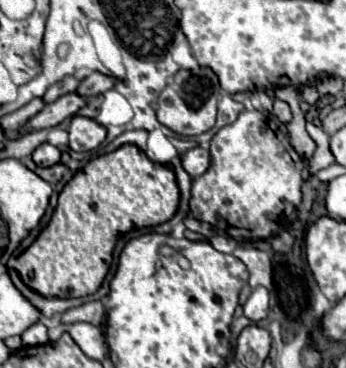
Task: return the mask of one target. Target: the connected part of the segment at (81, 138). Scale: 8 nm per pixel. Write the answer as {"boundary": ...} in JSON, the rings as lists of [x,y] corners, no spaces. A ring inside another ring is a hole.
{"boundary":[[[76,114],[72,118],[68,134],[70,134],[70,148],[76,152],[84,152],[84,150],[94,150],[96,146],[100,146],[104,142],[106,128],[100,126],[92,118]]]}

